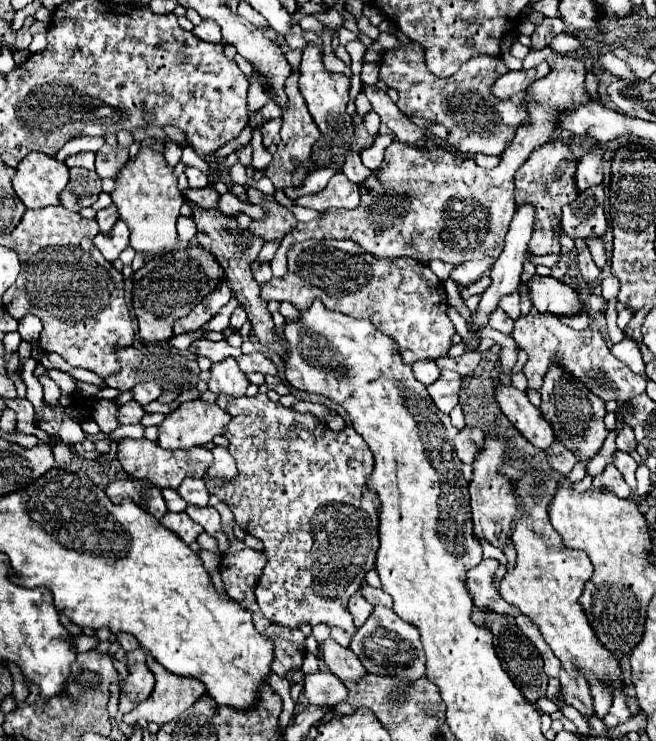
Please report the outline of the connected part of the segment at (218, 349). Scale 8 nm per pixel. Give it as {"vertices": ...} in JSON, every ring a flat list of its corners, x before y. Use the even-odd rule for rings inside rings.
{"vertices":[[199,339,195,341,189,351,193,355,203,355,203,357,209,357,213,359,215,363,227,359,227,357,239,357,241,355,241,349,233,349,227,341,209,341,209,339]]}

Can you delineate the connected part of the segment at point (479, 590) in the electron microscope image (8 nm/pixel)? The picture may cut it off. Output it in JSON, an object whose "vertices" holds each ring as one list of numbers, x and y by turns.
{"vertices":[[483,559,477,567,469,569,465,575,465,583,469,585,471,599,475,607,479,609,489,609,499,614,517,617,521,612,513,605,507,603,505,599,499,597,495,589,495,571,499,563,495,559]]}

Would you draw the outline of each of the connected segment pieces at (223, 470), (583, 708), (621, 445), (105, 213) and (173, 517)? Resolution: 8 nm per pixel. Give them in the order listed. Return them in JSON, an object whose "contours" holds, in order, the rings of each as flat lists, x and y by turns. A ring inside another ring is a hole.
{"contours":[[[213,447,213,457,215,457,215,463,213,467,209,467,209,473,207,477,213,479,233,479,237,475,235,471,235,461,231,459,231,453,225,449,225,447]],[[561,671,561,687,565,691,565,701,575,707,577,711,581,711,583,717,591,717,593,715,593,697,589,693,589,685,585,681,585,677,571,677,565,671]],[[623,425,621,433,617,435,617,449,625,451,625,453,631,453,631,451,635,451,635,447,637,447,637,441,635,441,633,429,629,425]],[[111,205,111,207,103,209,103,211,97,211,97,213,95,213,95,219,97,219,101,231,111,229,111,227,117,223,117,219,119,219,119,215,117,215,117,207]],[[169,511,169,513,161,519,161,525,167,527,169,531,177,533,187,545,193,543,193,541,199,537,199,533,203,533,201,527,197,527,197,523,191,521,185,511,183,511,183,513,171,513,171,511]]]}

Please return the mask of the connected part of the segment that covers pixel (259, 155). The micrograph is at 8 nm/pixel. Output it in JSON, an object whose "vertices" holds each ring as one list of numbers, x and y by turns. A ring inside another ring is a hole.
{"vertices":[[259,129,253,131,251,145,253,145,253,167,255,169,265,169,271,163,271,153,267,153,267,149,263,147,263,143,261,143,261,131]]}

